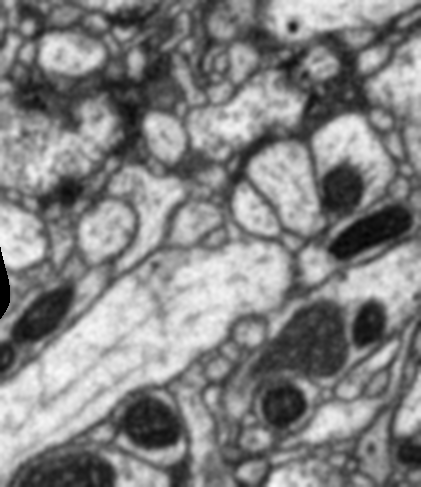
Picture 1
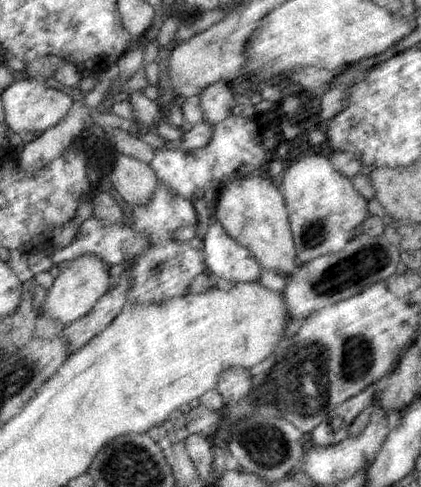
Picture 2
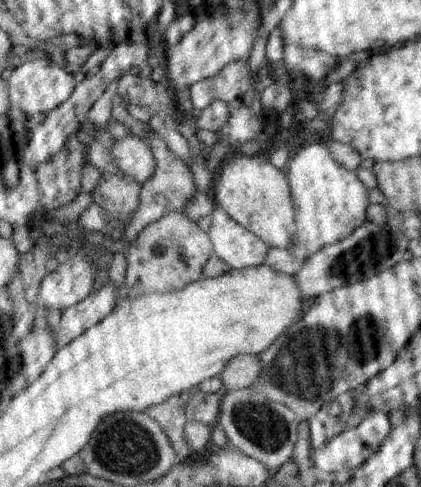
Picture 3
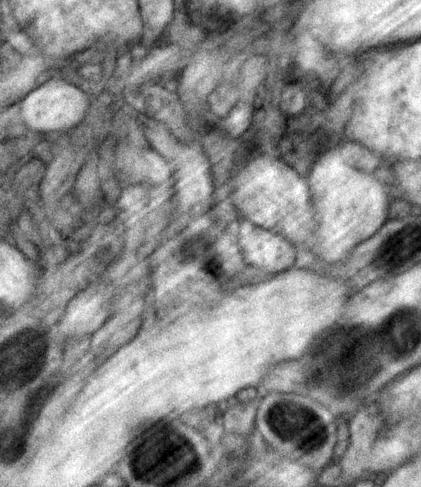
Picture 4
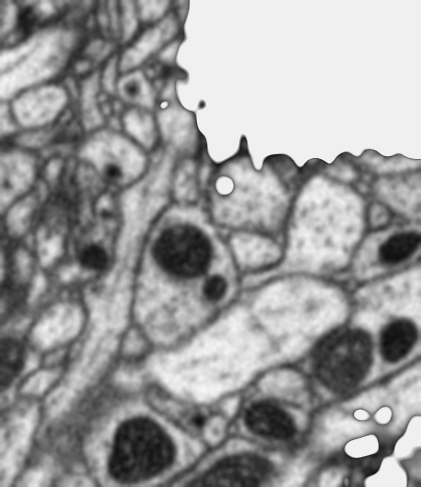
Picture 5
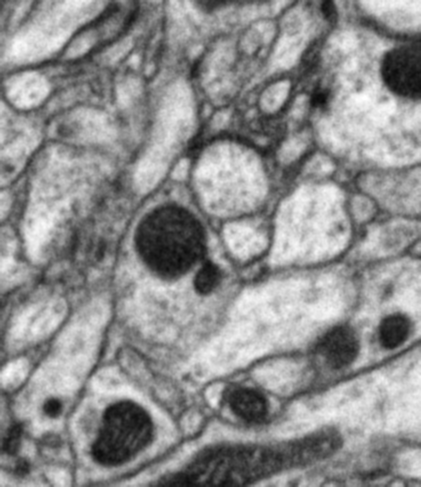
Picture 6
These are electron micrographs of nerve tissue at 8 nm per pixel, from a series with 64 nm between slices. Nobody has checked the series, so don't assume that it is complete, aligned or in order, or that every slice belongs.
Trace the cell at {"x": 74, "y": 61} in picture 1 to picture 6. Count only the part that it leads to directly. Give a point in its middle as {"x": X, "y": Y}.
{"x": 26, "y": 89}

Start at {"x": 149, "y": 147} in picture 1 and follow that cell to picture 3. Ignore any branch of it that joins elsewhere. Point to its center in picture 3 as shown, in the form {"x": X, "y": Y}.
{"x": 129, "y": 154}

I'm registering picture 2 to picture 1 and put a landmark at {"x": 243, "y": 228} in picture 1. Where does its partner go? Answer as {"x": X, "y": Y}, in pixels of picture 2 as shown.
{"x": 219, "y": 274}

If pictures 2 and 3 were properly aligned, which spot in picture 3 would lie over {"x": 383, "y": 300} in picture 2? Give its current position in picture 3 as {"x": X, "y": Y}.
{"x": 386, "y": 289}

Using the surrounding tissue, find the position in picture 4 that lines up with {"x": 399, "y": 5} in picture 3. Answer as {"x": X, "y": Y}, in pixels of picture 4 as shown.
{"x": 410, "y": 1}

